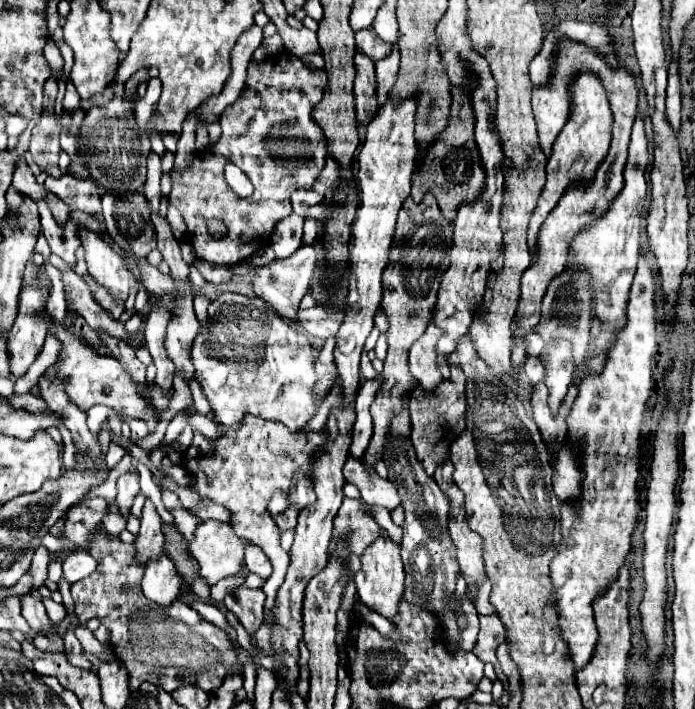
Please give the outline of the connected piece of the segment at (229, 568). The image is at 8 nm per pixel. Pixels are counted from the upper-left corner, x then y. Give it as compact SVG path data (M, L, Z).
M207 520L197 526L189 554L199 564L199 578L203 578L207 586L213 586L241 570L247 544L251 542L235 536L229 524Z

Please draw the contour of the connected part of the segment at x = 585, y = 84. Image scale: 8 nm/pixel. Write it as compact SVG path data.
M591 72L577 74L573 78L573 84L571 84L571 118L565 124L565 128L561 130L561 134L557 136L557 140L553 144L553 152L547 158L547 164L545 164L547 182L541 190L537 208L535 208L535 212L529 220L529 250L531 250L531 256L537 248L537 236L539 236L541 224L545 222L547 214L559 204L559 200L567 192L567 188L585 186L593 180L593 172L597 170L597 164L605 158L605 152L609 152L611 122L613 122L611 108L609 108L609 102L607 102L601 80Z

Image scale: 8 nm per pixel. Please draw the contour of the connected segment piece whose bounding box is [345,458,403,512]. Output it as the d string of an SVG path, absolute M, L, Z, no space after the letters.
M355 458L347 460L345 478L361 490L361 498L365 504L379 504L385 506L389 512L403 504L397 486L391 480L381 478L373 468L365 468L365 464Z

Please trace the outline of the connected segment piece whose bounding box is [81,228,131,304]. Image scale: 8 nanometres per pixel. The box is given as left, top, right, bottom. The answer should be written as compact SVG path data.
M81 230L81 242L85 248L85 262L91 278L109 290L113 298L125 304L131 286L131 274L121 258L111 250L111 240L91 230Z

